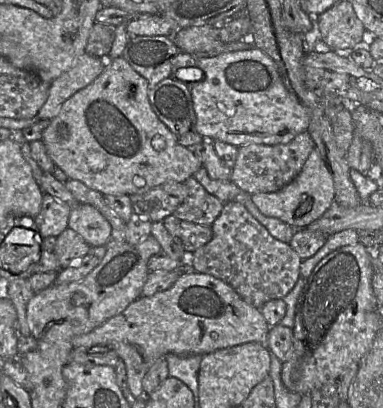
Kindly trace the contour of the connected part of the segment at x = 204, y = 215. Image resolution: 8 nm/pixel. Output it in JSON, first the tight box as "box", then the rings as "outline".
{"box":[173,176,224,226],"outline":[[[193,176],[183,183],[187,186],[188,196],[173,215],[184,221],[211,226],[220,215],[224,203],[208,193]]]}

